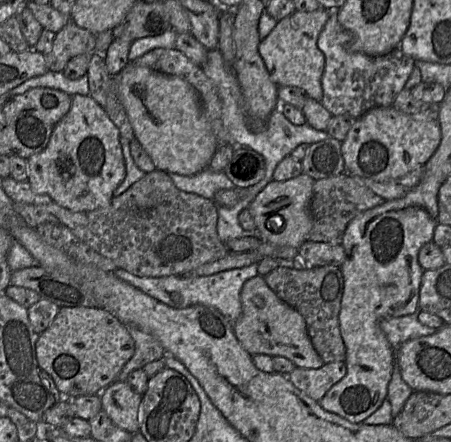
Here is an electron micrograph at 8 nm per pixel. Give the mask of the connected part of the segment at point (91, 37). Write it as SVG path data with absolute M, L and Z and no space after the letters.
M70 21L56 33L50 51L42 54L49 70L62 72L72 58L94 52L95 43L96 34Z

